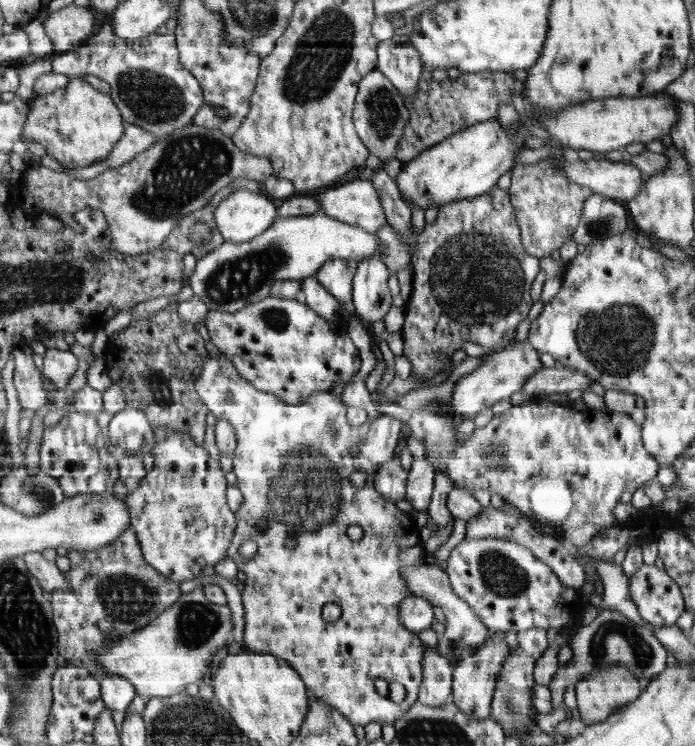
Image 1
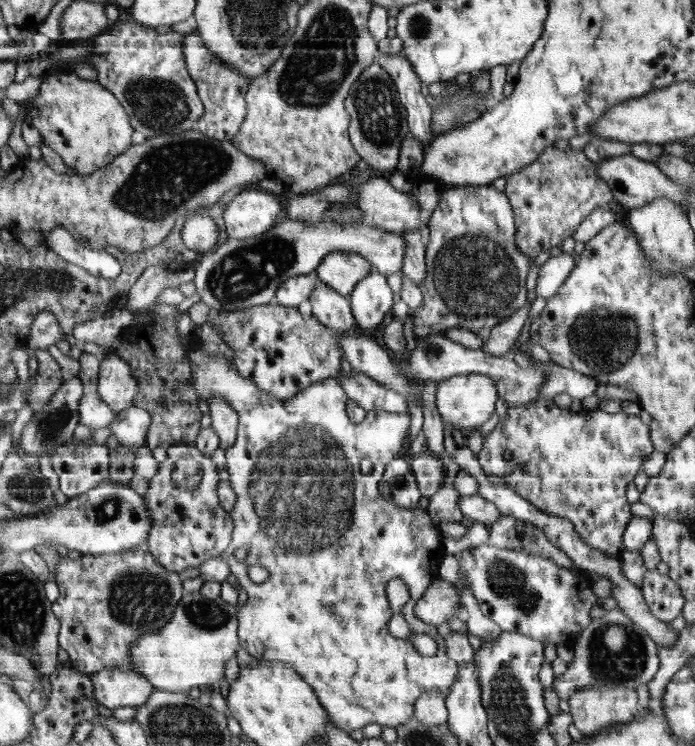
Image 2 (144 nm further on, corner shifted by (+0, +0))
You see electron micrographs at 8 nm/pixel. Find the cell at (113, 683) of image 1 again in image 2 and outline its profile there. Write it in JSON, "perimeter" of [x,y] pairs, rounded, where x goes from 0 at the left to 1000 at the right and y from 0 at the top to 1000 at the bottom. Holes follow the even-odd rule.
{"perimeter":[[[151,898],[134,903],[134,917],[140,922],[140,941],[163,954],[183,946],[203,949],[214,944],[214,936],[223,930],[223,920],[212,914],[209,906],[180,898]]]}

